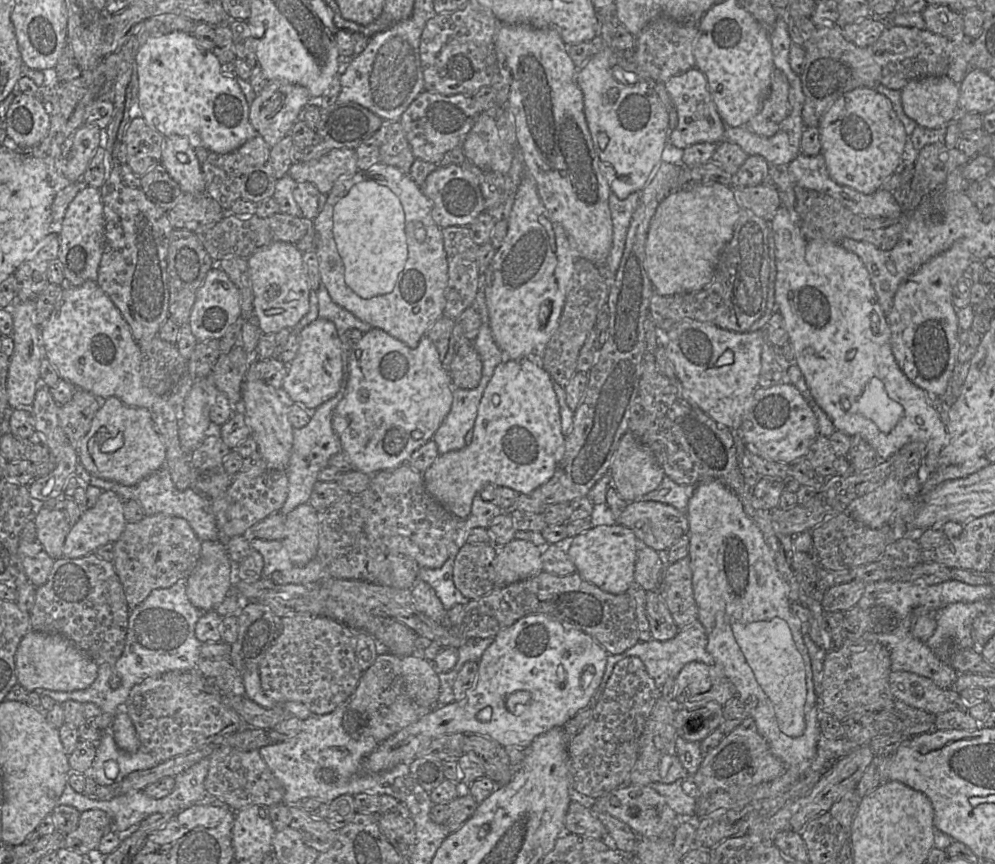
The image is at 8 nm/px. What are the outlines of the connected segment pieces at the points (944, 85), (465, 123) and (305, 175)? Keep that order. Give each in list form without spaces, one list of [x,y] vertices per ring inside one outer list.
[[[947,76],[911,80],[900,92],[904,113],[919,127],[947,126],[959,109],[959,85]]]
[[[423,90],[404,111],[400,123],[414,157],[440,164],[446,152],[462,147],[468,132],[482,112],[474,96],[464,94],[446,96]]]
[[[333,149],[319,159],[292,164],[290,176],[297,182],[311,182],[320,193],[328,194],[341,175],[354,176],[358,172],[355,149]]]

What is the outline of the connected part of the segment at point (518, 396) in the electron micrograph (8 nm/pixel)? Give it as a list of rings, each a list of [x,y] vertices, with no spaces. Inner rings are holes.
[[[528,358],[506,359],[495,368],[484,390],[471,443],[460,450],[439,455],[422,473],[424,486],[428,494],[452,514],[465,519],[471,512],[474,496],[484,485],[508,487],[520,494],[530,494],[551,479],[564,451],[565,436],[561,431],[560,406],[551,375]],[[494,395],[500,397],[497,406],[492,403]]]

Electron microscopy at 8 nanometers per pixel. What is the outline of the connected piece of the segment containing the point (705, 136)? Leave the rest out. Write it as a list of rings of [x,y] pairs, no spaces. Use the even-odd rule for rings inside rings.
[[[696,67],[683,74],[671,77],[665,88],[669,93],[678,115],[678,123],[669,132],[669,143],[679,149],[685,149],[693,144],[708,142],[719,144],[725,139],[725,123],[720,117],[708,89],[706,76]]]

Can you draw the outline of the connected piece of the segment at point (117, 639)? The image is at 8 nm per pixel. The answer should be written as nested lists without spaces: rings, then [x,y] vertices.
[[[96,553],[72,559],[60,557],[54,561],[46,583],[36,588],[30,625],[34,631],[66,636],[98,665],[115,663],[125,647],[130,611],[112,561],[103,560]]]

